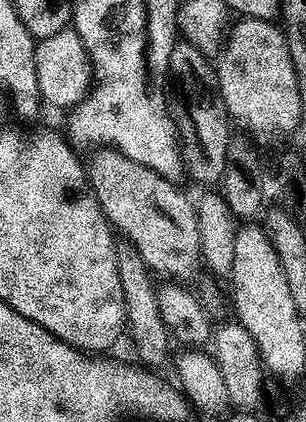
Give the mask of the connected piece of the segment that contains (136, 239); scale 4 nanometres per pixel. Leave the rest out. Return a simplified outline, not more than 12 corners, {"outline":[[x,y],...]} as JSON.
{"outline":[[113,147],[88,157],[106,220],[147,269],[196,261],[195,206]]}

